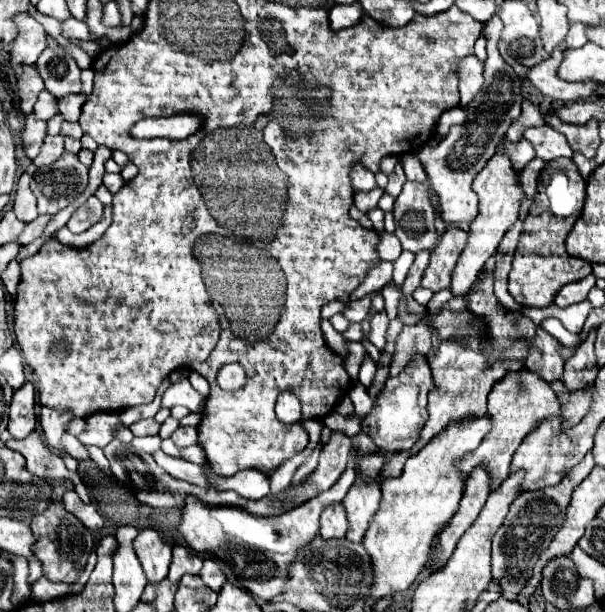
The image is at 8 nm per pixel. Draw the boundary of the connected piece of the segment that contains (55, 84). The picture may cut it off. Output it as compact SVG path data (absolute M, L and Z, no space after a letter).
M61 47L45 49L37 59L35 67L45 81L45 89L57 99L81 93L81 69L77 67L75 59L67 55Z

